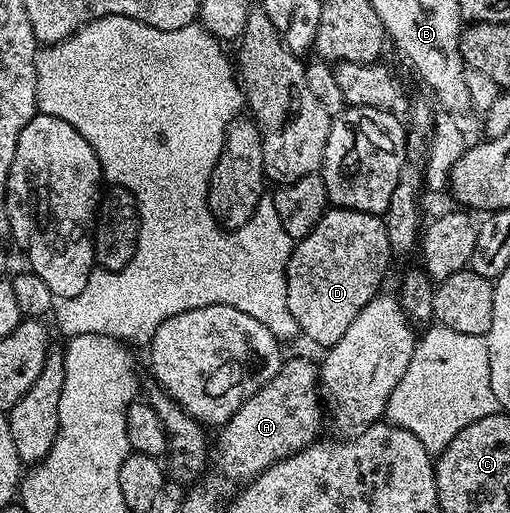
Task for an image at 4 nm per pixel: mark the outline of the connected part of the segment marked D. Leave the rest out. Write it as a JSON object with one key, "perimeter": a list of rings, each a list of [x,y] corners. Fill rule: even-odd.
{"perimeter":[[[330,208],[319,219],[319,223],[315,223],[312,231],[294,244],[293,254],[287,263],[287,307],[298,330],[322,347],[339,343],[347,327],[351,327],[355,315],[359,315],[359,311],[363,311],[363,307],[367,307],[367,303],[371,303],[371,299],[382,292],[381,284],[385,281],[389,260],[391,254],[387,243],[387,227],[378,214]]]}

